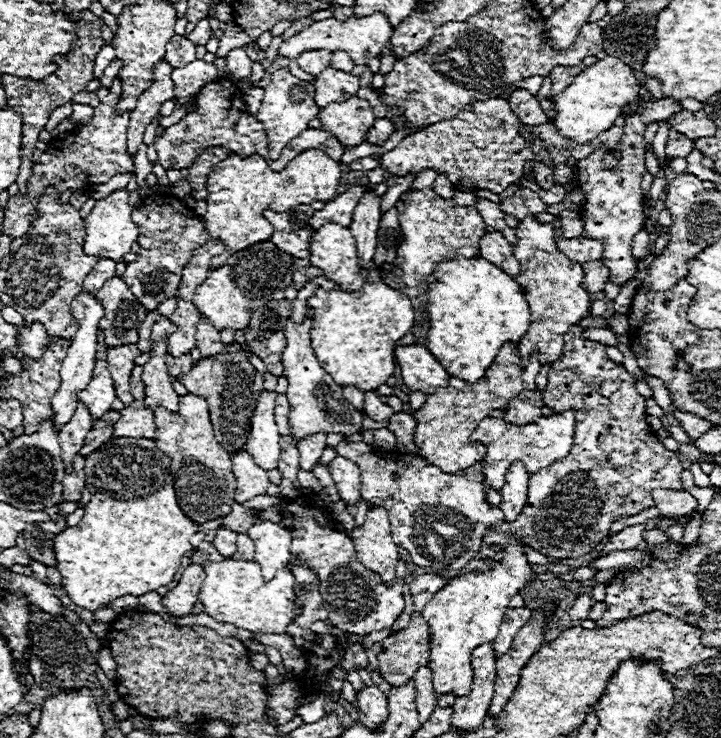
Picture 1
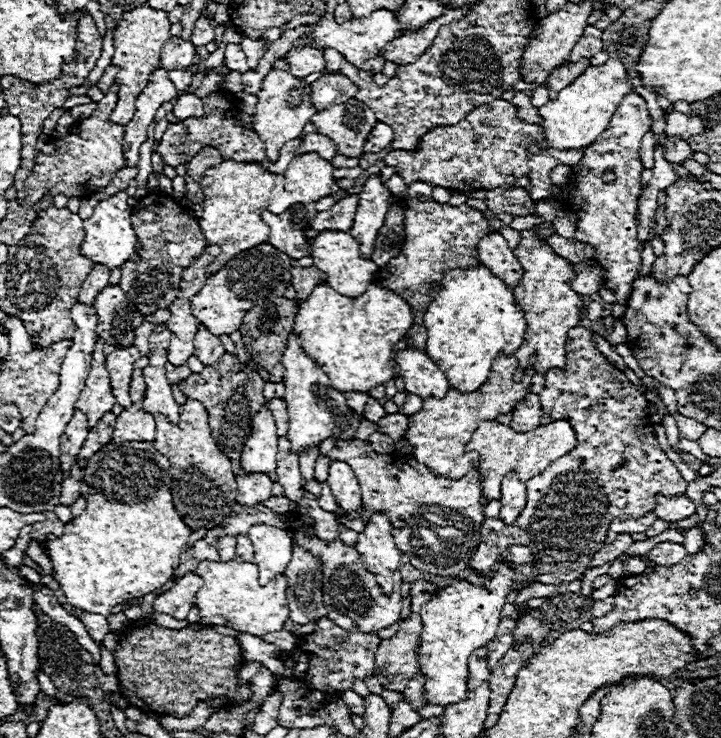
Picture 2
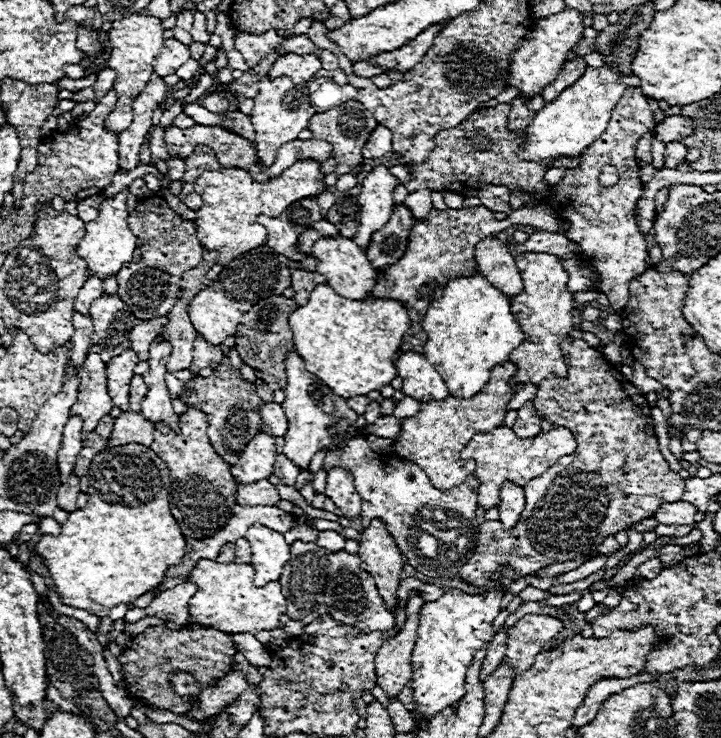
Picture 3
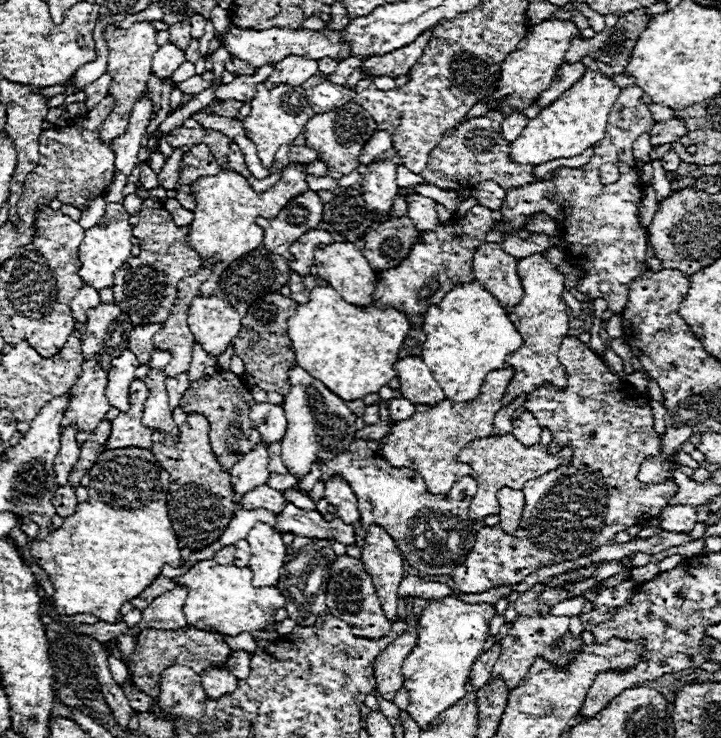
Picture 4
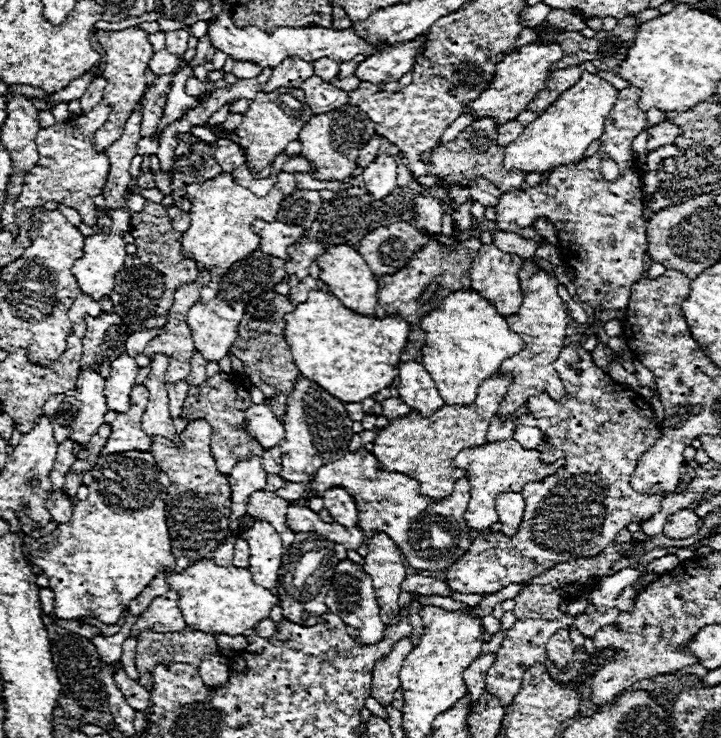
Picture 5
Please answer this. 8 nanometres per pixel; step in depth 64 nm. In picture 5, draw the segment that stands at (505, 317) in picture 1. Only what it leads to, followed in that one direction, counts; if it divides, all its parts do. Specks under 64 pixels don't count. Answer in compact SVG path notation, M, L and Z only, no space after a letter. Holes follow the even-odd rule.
M456 292L440 308L426 314L420 322L426 332L422 364L434 378L434 384L448 406L468 406L476 400L478 386L498 372L502 360L512 358L524 346L522 338L508 328L508 322L474 292Z

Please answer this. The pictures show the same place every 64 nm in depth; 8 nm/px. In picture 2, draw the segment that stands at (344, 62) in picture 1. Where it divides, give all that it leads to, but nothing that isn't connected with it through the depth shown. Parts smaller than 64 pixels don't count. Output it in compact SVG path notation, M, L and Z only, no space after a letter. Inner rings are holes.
M326 48L324 50L324 60L326 60L326 70L328 72L338 72L340 70L340 62L342 62L342 54L338 54L338 50Z

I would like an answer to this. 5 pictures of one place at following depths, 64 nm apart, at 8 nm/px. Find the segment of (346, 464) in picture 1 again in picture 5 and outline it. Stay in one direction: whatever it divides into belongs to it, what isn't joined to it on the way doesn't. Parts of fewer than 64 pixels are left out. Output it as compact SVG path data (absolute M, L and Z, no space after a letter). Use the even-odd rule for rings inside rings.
M330 488L324 494L324 508L330 512L332 522L336 522L344 528L352 528L358 524L356 504L344 488Z

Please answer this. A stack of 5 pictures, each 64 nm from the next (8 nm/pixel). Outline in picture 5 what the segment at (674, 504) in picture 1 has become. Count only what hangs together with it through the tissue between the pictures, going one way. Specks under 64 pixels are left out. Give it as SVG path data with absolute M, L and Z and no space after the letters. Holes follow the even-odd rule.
M682 508L682 512L676 512L674 516L670 516L670 520L666 520L664 534L672 540L682 540L682 538L696 536L698 530L700 530L698 520L700 518L692 510Z

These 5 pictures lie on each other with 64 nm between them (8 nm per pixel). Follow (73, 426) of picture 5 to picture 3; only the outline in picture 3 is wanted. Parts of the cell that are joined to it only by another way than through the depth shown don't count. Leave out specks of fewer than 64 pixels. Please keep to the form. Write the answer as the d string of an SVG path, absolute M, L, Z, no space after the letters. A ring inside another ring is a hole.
M82 366L78 400L70 408L70 416L78 416L84 422L82 434L92 432L114 406L106 382L106 366Z

